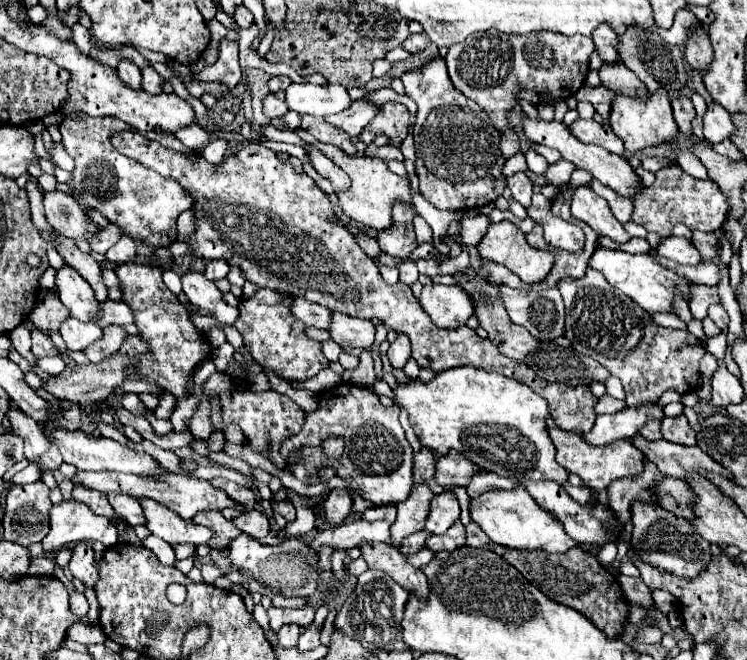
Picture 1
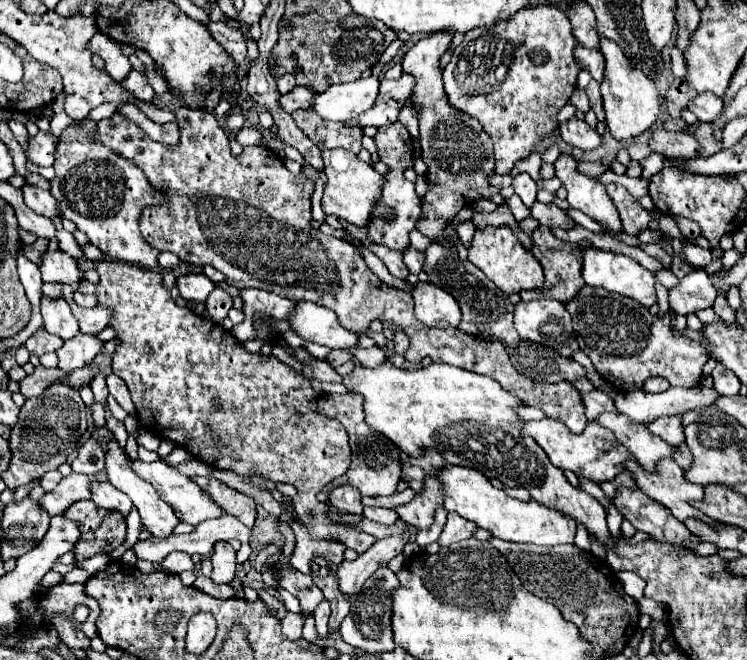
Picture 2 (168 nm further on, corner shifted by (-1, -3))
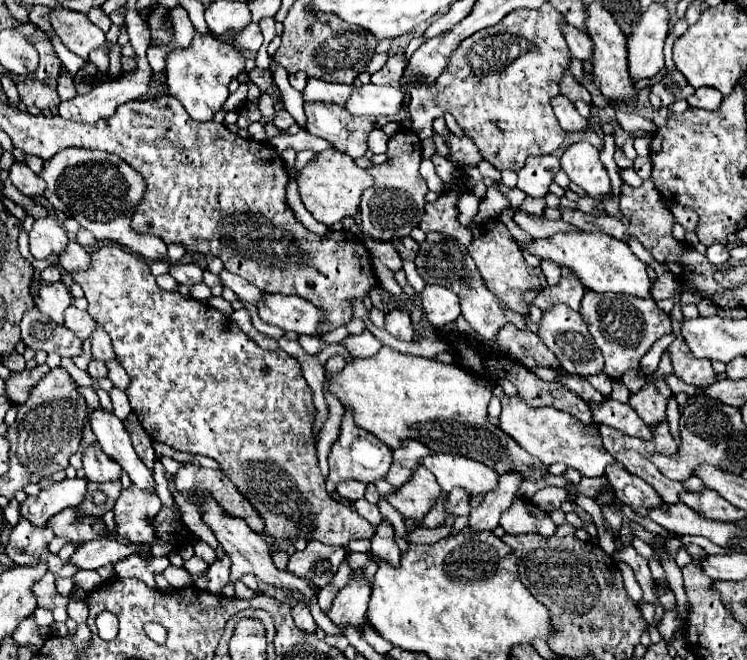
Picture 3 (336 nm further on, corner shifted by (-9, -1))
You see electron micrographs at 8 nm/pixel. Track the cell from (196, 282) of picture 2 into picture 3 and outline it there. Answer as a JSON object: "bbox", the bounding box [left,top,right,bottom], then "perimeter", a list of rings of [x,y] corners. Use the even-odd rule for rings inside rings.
{"bbox":[170,263,204,287],"perimeter":[[[178,263],[178,265],[172,265],[170,267],[170,275],[180,283],[180,285],[184,285],[184,287],[194,287],[194,285],[198,285],[198,283],[202,283],[202,279],[204,279],[204,271],[198,267],[198,265],[182,265],[182,263]]]}

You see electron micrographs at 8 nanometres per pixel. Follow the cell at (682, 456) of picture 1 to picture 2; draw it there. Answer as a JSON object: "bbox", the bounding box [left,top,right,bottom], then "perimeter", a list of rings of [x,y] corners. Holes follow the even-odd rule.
{"bbox":[596,413,674,469],"perimeter":[[[602,413],[596,419],[602,427],[610,429],[620,445],[624,445],[644,469],[654,469],[656,461],[670,457],[674,447],[666,445],[660,437],[654,437],[644,425],[634,423],[622,413]]]}

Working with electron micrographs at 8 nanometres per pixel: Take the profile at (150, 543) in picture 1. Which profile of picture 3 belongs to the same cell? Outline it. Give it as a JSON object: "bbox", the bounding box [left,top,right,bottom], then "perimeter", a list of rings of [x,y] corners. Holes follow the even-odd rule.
{"bbox":[184,555,208,579],"perimeter":[[[194,555],[194,557],[190,557],[190,559],[186,559],[186,561],[184,561],[184,567],[190,571],[190,575],[192,575],[194,579],[196,579],[196,577],[200,577],[200,575],[208,569],[208,565],[206,565],[200,557],[196,557],[196,555]]]}

